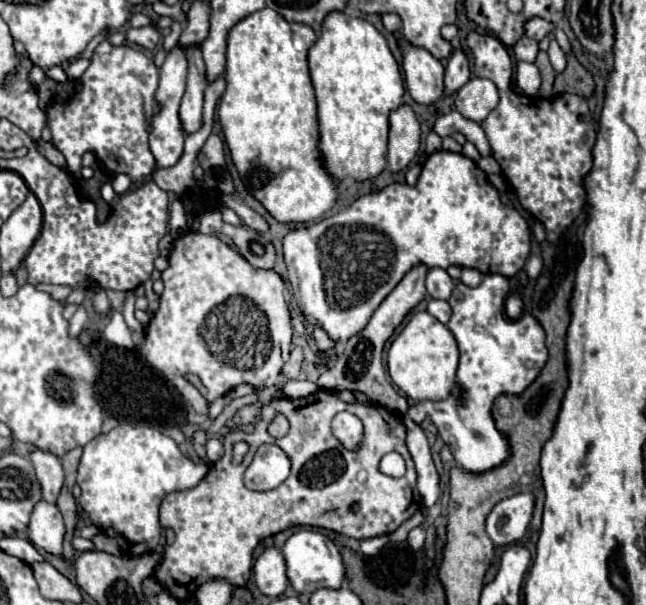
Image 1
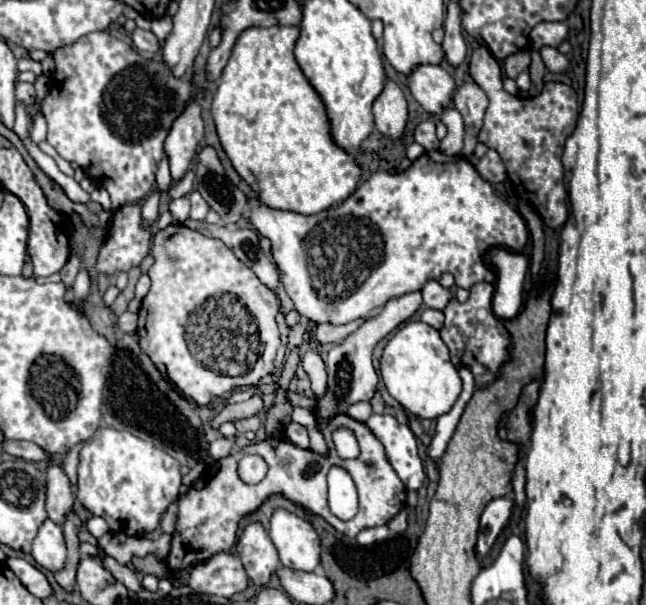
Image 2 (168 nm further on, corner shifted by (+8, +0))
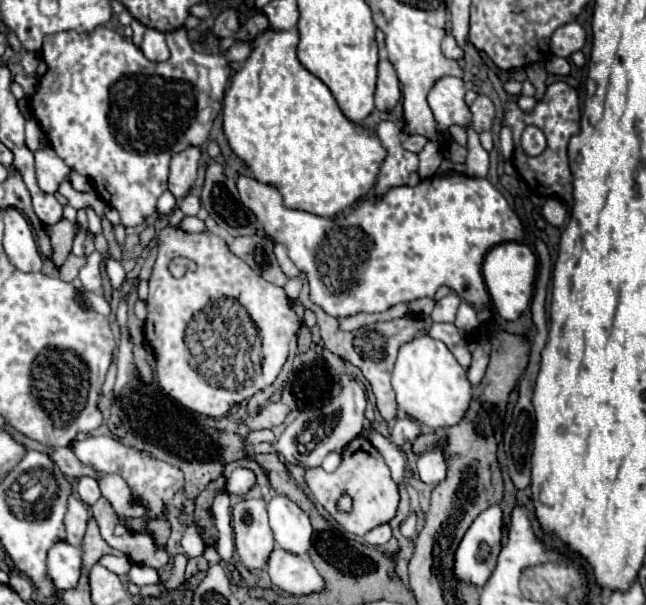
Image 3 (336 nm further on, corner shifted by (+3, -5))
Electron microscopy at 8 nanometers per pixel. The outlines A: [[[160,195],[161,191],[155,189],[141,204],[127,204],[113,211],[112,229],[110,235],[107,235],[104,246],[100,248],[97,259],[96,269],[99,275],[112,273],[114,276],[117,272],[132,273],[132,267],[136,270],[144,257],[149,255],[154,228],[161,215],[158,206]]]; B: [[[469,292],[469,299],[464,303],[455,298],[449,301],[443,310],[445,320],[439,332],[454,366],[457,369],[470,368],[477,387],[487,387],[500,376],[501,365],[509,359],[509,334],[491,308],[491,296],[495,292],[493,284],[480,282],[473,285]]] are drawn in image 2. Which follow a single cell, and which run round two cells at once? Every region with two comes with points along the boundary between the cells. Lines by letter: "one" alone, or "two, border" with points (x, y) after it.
A: two, border (141, 204), (141, 221), (147, 227), (153, 229)
B: one

